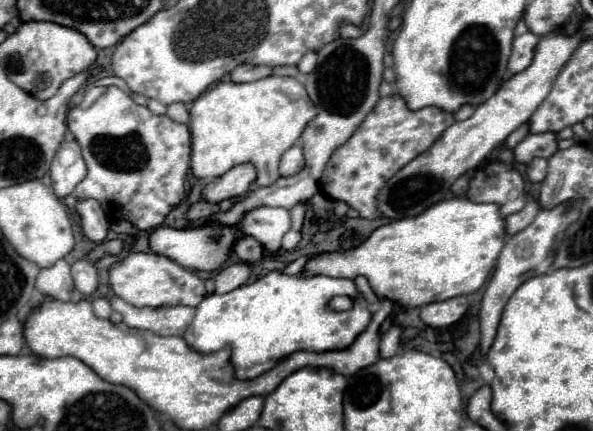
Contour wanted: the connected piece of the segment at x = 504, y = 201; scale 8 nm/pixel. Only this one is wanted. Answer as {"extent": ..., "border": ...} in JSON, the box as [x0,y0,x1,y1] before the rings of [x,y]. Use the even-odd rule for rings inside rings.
{"extent":[468,146,526,218],"border":[[[498,146],[496,156],[498,160],[484,162],[484,176],[472,176],[468,198],[474,202],[500,204],[502,216],[506,218],[524,208],[526,192],[522,176],[512,166],[512,150]]]}

